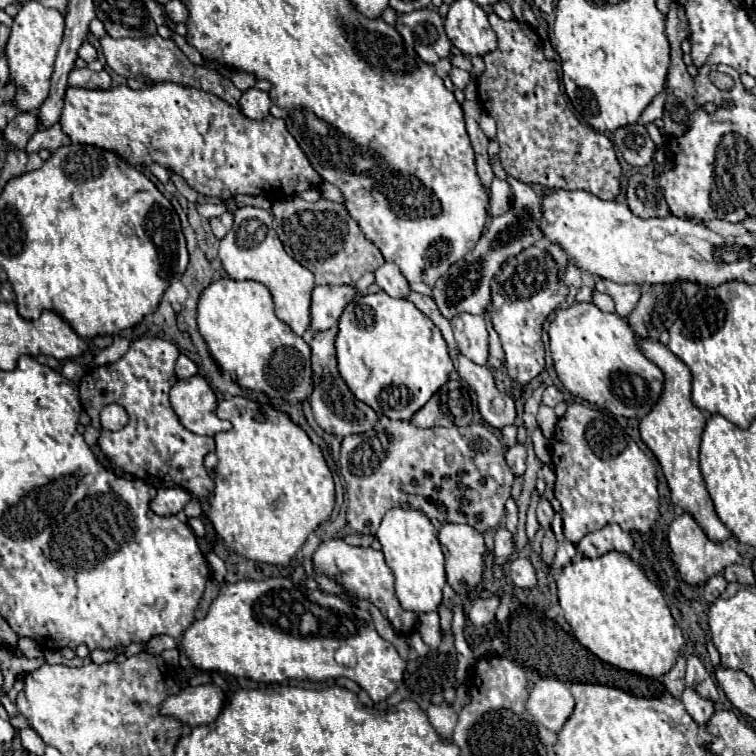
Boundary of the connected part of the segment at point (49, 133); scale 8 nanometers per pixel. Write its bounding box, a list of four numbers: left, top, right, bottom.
[26,123,70,153]

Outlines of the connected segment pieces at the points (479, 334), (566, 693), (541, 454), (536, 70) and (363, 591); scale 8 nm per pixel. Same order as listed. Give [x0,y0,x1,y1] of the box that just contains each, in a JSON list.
[[452,313,488,365],[526,677,576,733],[532,427,552,465],[478,13,620,199],[312,539,416,635]]

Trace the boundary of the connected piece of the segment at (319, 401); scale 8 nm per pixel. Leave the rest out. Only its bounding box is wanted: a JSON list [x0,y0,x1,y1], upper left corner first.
[308,327,378,437]

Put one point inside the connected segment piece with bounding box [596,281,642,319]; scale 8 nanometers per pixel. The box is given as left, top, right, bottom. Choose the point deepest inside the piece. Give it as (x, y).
(625, 296)

